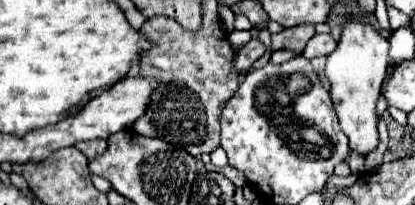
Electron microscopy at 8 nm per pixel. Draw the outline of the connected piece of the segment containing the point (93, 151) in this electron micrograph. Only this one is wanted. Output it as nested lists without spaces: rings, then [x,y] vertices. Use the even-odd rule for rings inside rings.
[[[105,140],[77,142],[77,144],[75,144],[75,148],[77,148],[77,150],[81,150],[81,152],[87,156],[87,160],[93,160],[93,158],[97,158],[99,154],[103,154],[103,152],[105,152],[105,148],[107,148],[107,142],[105,142]]]

